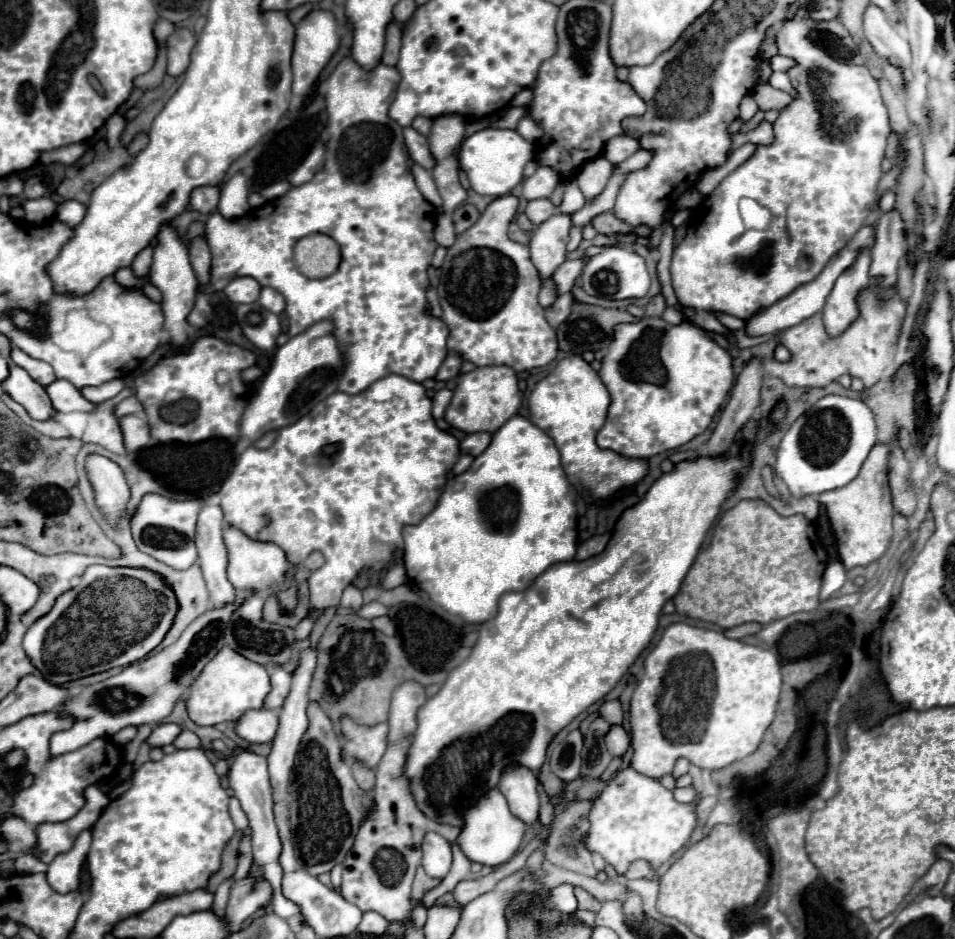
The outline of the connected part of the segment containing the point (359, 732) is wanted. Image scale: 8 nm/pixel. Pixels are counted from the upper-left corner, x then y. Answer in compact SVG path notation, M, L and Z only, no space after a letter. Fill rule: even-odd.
M342 720L342 732L346 736L344 756L362 760L366 766L376 766L386 752L388 724L376 724L372 728L362 728L352 720Z

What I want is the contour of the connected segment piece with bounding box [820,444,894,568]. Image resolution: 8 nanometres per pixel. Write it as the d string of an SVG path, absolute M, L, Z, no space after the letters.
M876 444L866 458L866 464L862 466L862 472L850 484L846 484L846 488L836 488L834 492L824 492L820 496L820 504L824 504L828 510L837 545L840 546L840 556L846 568L868 566L890 546L894 506L888 486L886 462L888 446Z

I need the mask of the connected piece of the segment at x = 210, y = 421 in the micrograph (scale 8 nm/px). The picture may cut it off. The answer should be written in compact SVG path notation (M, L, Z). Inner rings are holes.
M214 336L196 340L178 356L160 360L146 376L136 380L136 398L148 416L152 438L162 442L202 442L210 438L238 438L238 416L246 408L248 390L240 380L240 372L254 366L256 358L250 350L226 344ZM226 372L228 380L218 382L218 374Z

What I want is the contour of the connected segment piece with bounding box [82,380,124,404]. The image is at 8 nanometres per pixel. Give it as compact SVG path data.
M110 380L106 384L100 384L98 388L82 388L82 394L94 404L102 404L102 402L114 398L122 388L124 388L122 380Z

